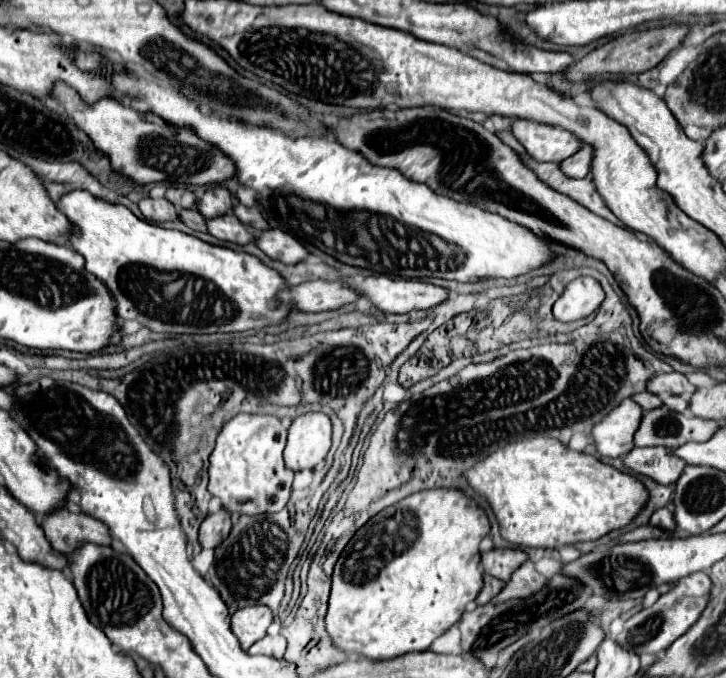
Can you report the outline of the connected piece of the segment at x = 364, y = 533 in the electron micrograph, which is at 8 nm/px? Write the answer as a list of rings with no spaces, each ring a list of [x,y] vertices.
[[[422,490],[370,518],[340,554],[324,618],[332,644],[342,652],[358,652],[368,660],[390,660],[408,652],[428,650],[430,644],[452,628],[466,604],[482,588],[480,542],[490,532],[486,514],[460,490]]]

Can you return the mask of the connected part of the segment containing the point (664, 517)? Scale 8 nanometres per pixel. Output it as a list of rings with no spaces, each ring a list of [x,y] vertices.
[[[658,508],[652,518],[650,518],[652,526],[658,526],[658,528],[664,528],[664,530],[674,530],[676,524],[674,524],[674,518],[672,518],[672,512],[668,508]]]

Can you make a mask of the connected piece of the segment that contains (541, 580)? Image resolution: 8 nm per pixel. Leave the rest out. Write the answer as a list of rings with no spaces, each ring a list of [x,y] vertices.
[[[528,560],[524,562],[514,574],[512,578],[504,584],[504,588],[498,592],[498,596],[494,596],[490,600],[490,604],[502,604],[514,598],[530,598],[530,594],[536,594],[538,590],[542,590],[542,586],[546,586],[546,576],[542,576],[540,572],[536,572],[534,564]]]

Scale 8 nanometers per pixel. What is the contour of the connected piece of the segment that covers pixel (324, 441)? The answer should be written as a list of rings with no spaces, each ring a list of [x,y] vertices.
[[[306,412],[298,416],[288,430],[284,462],[290,470],[314,468],[330,450],[332,422],[324,412]]]

